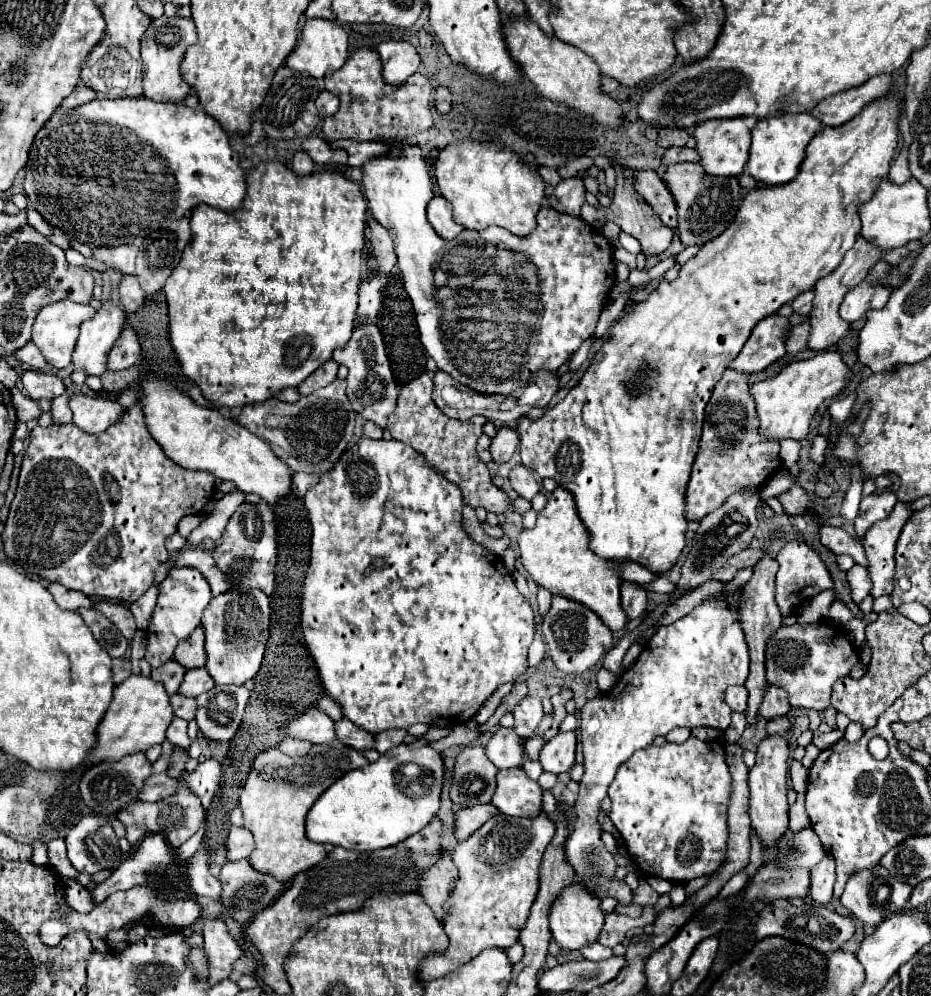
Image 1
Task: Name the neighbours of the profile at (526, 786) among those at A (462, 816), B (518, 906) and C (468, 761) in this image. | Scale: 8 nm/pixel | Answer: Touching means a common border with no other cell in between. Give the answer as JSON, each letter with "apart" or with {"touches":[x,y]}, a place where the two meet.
{"A":{"touches":[495,807]},"B":{"touches":[519,816]},"C":{"touches":[495,785]}}

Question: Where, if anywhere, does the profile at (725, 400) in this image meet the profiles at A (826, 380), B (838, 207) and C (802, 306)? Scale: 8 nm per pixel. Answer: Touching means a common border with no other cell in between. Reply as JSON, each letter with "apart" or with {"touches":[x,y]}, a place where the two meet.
{"A":{"touches":[756,418]},"B":{"touches":[699,442]},"C":"apart"}

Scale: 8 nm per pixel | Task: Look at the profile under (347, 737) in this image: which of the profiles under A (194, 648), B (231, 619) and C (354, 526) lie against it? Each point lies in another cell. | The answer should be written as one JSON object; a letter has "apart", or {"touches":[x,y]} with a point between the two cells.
{"A":"apart","B":"apart","C":{"touches":[358,726]}}

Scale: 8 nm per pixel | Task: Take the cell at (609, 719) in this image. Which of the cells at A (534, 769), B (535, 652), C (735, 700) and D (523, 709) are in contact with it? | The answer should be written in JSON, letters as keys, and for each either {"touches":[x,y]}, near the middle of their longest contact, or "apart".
{"A":"apart","B":"apart","C":{"touches":[724,695]},"D":"apart"}

